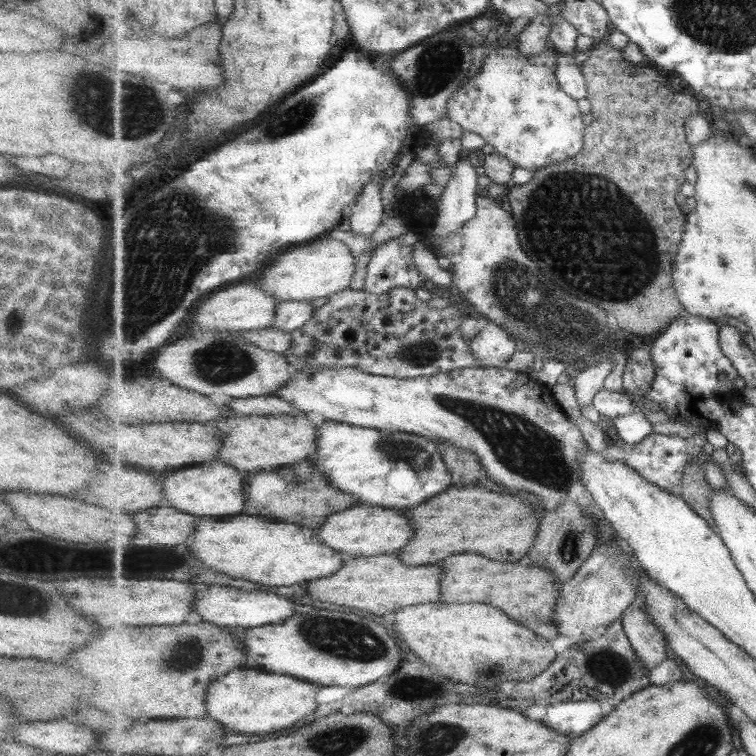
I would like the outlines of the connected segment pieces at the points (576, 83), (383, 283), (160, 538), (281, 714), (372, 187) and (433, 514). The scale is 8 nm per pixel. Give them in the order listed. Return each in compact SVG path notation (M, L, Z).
M560 54L557 57L557 79L561 88L575 100L588 95L588 82L584 76L582 65L577 63L573 54Z
M391 239L373 251L364 291L379 295L397 288L415 291L425 285L422 274L417 270L413 245Z
M170 505L149 508L131 514L142 540L153 540L161 546L180 545L191 540L199 517L181 512Z
M239 668L229 674L217 677L209 684L206 703L211 716L235 732L259 734L259 732L285 732L311 720L317 708L315 692L321 687L299 680L294 676L261 671L260 669Z
M381 176L372 180L371 184L365 187L351 207L352 215L345 225L359 236L370 238L372 234L381 226L385 218L385 206L381 200Z
M480 485L449 488L419 504L417 508L403 510L412 520L414 535L403 549L395 553L403 564L427 566L437 564L449 556L475 553L489 556L493 560L515 562L528 556L540 531L541 511L536 512L525 505L513 493L495 493Z

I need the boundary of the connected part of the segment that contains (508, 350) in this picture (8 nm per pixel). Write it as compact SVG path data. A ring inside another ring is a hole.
M488 322L481 326L481 332L471 342L471 350L483 367L499 367L515 354L515 343L509 330Z

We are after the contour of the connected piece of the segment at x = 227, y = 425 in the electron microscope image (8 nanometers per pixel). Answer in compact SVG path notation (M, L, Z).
M303 412L297 416L269 417L238 414L221 420L219 429L220 434L224 435L224 443L216 454L216 461L234 466L245 474L293 465L309 459L318 447L318 426Z

